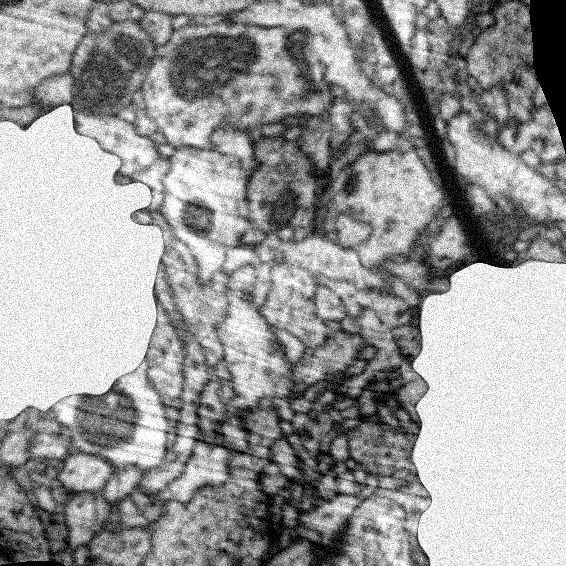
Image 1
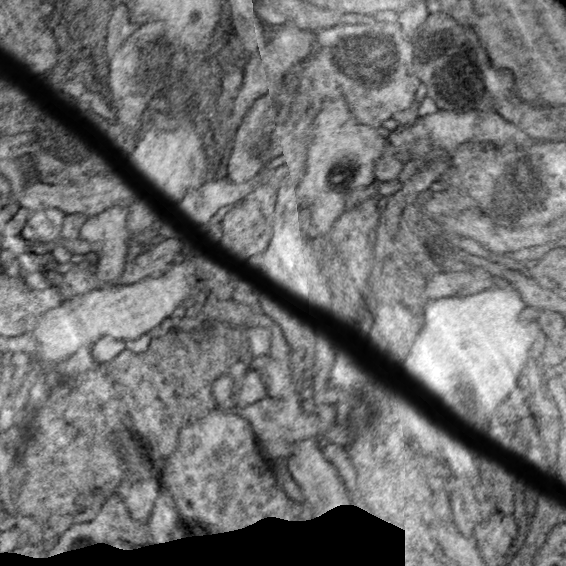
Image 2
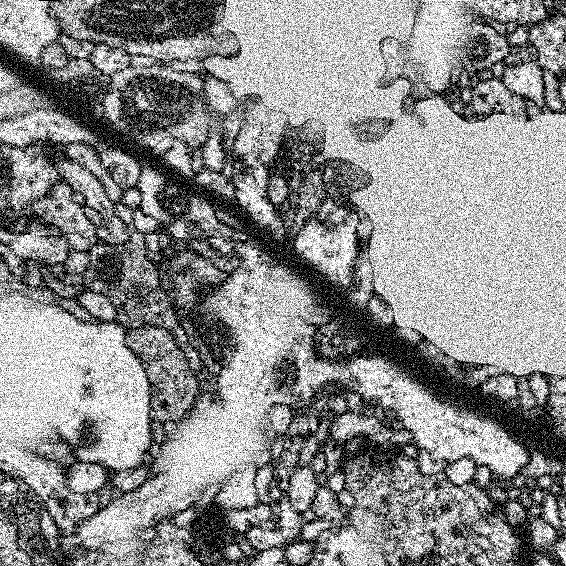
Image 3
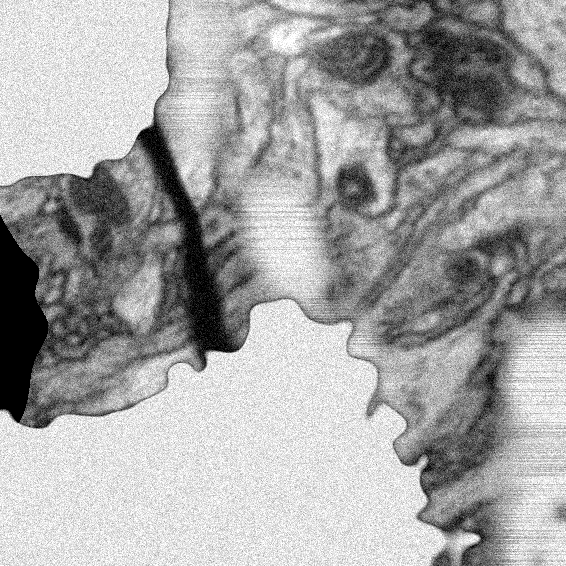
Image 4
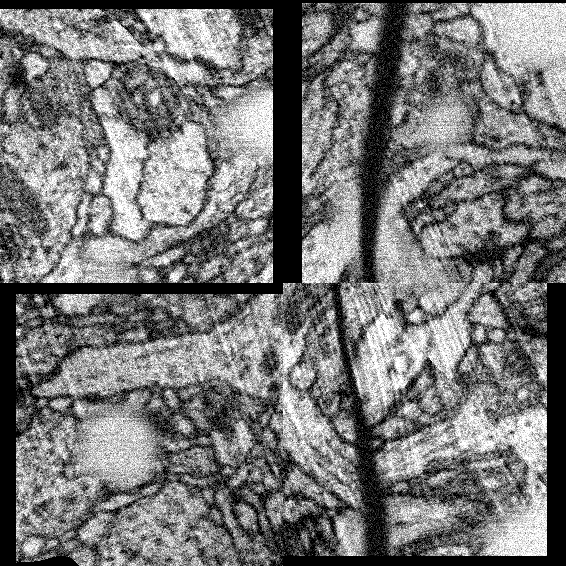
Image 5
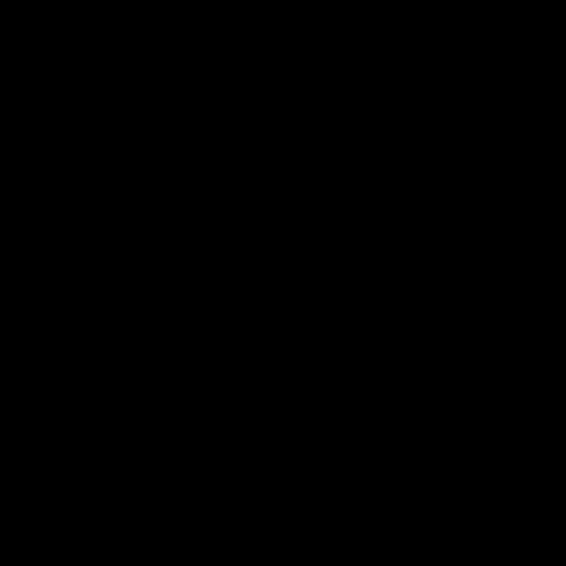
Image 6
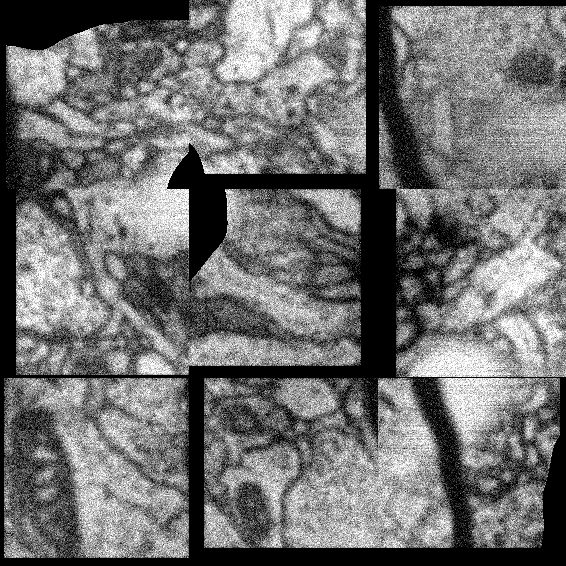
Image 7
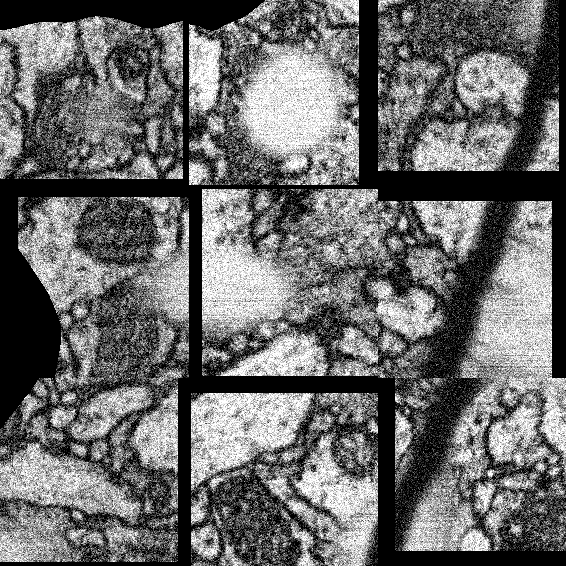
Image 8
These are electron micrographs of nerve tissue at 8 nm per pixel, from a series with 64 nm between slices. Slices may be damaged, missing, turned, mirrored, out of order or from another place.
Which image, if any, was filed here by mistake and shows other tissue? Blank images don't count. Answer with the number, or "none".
8

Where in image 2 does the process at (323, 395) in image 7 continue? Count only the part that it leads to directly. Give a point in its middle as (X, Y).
(290, 44)

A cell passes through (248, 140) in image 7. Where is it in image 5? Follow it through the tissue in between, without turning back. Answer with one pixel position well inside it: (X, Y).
(492, 181)

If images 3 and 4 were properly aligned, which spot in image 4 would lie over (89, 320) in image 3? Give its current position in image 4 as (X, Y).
(424, 337)

